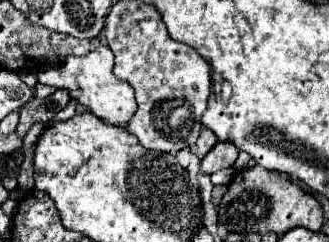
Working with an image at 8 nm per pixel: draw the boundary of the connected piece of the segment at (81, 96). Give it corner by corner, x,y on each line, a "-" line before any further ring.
98,46
96,50
88,52
86,56
70,56
60,68
48,68
44,72
38,72
38,82
52,86
52,88
66,88
70,92
70,98
80,104
86,106
92,114
96,114
98,118
102,118
106,124
114,124
114,126
126,126
126,122
132,118
132,114
136,112
136,100
134,100
134,88
124,82
118,80
112,74
112,66
114,66
114,54
108,46

